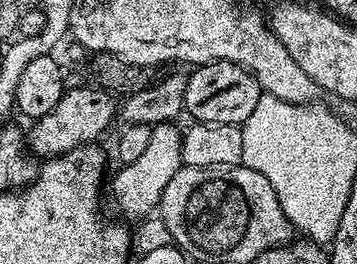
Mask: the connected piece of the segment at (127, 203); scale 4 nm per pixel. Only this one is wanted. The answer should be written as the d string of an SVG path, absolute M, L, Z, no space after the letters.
M175 123L165 125L152 125L149 135L149 147L145 147L143 154L138 159L133 159L131 165L123 165L115 173L115 178L110 178L109 193L116 207L127 217L142 219L154 214L159 207L159 200L165 191L165 186L177 175L177 171L183 168L183 156L181 155L180 126Z

